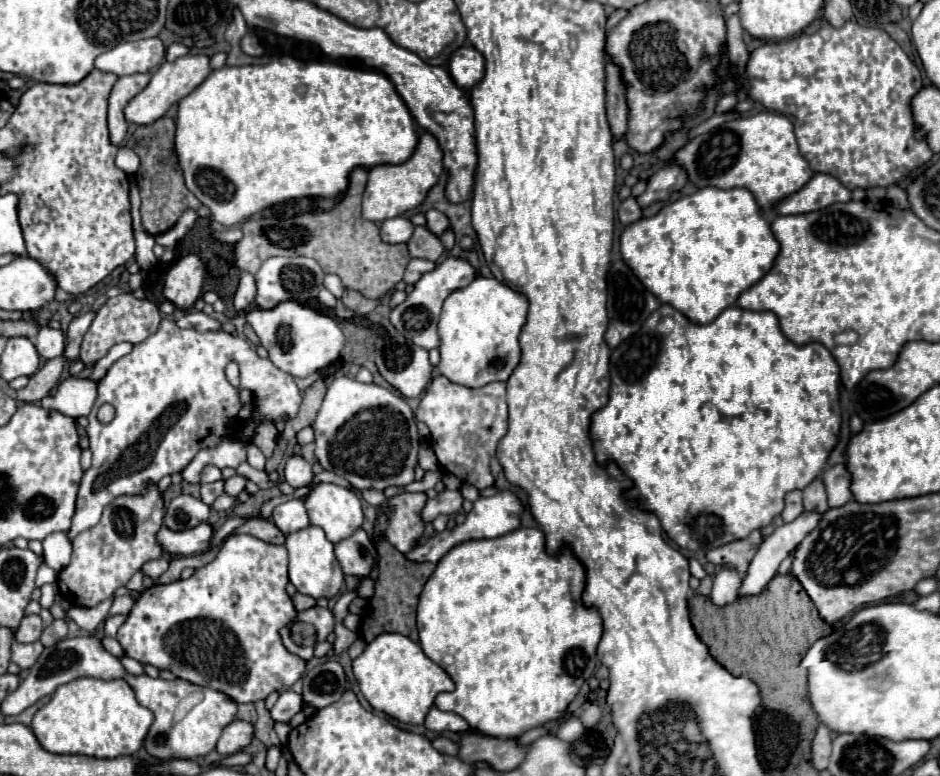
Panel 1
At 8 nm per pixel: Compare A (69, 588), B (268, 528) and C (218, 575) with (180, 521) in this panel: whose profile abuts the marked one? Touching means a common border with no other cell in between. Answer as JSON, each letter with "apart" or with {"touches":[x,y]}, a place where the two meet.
{"A":{"touches":[163,516]},"B":"apart","C":"apart"}

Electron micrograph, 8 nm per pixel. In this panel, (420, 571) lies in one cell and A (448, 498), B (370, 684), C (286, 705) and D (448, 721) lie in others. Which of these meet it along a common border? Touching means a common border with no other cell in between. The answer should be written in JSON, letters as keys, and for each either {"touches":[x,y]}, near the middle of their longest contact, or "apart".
{"A":"apart","B":{"touches":[394,632]},"C":"apart","D":"apart"}

